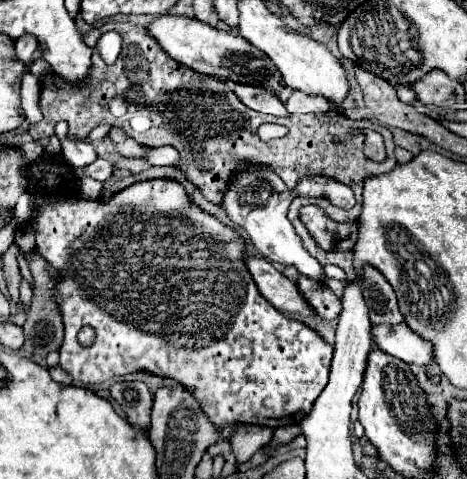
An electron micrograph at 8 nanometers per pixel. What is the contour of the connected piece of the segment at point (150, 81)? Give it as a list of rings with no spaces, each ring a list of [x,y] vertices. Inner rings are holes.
[[[105,22],[101,28],[93,28],[85,36],[85,42],[89,46],[95,46],[97,38],[107,30],[115,30],[123,38],[121,54],[113,66],[107,66],[99,56],[93,56],[89,74],[83,80],[79,80],[77,84],[63,80],[55,72],[45,74],[41,78],[39,106],[43,112],[43,120],[37,126],[29,126],[29,134],[33,136],[33,140],[43,144],[43,148],[45,148],[43,160],[61,160],[61,142],[55,136],[53,126],[59,120],[65,120],[69,124],[67,138],[71,138],[71,140],[85,140],[93,128],[107,124],[111,128],[113,126],[121,128],[127,136],[131,136],[133,140],[137,140],[139,144],[149,146],[149,148],[157,148],[157,146],[165,146],[165,144],[175,146],[181,154],[179,168],[183,170],[185,178],[189,178],[193,184],[197,184],[197,188],[201,188],[203,196],[211,202],[221,202],[221,196],[225,194],[225,180],[229,180],[229,172],[233,172],[233,168],[239,168],[247,162],[251,162],[251,164],[259,162],[259,164],[273,166],[279,172],[279,178],[291,190],[297,186],[301,176],[323,174],[323,176],[337,178],[339,182],[353,188],[357,204],[351,210],[341,210],[341,208],[335,208],[325,198],[295,196],[291,202],[291,224],[295,226],[297,234],[301,236],[305,250],[313,258],[317,258],[321,264],[337,264],[339,268],[345,270],[349,280],[355,280],[355,272],[351,268],[351,250],[343,252],[341,258],[337,258],[333,252],[321,250],[317,246],[317,242],[313,240],[313,236],[309,234],[309,230],[303,226],[303,222],[299,218],[299,208],[303,208],[307,204],[315,204],[321,210],[325,210],[325,214],[331,220],[355,222],[357,216],[361,214],[363,180],[373,174],[389,172],[397,164],[395,154],[393,154],[395,144],[393,144],[391,132],[385,126],[371,124],[367,120],[359,120],[359,122],[349,120],[335,110],[329,110],[331,116],[327,112],[327,114],[289,114],[283,118],[253,112],[251,108],[245,108],[245,104],[241,104],[241,100],[235,96],[233,90],[229,90],[225,86],[225,82],[221,82],[213,76],[197,74],[197,72],[177,64],[173,58],[169,58],[161,50],[161,46],[145,32],[145,26],[141,26],[141,24]],[[115,96],[121,96],[127,104],[127,112],[121,118],[115,118],[109,112],[109,102]],[[139,112],[141,112],[141,120],[147,120],[147,122],[141,122],[141,126],[143,126],[141,132],[131,126],[133,116],[137,116]],[[263,122],[283,124],[289,128],[289,132],[283,138],[275,138],[271,142],[261,142],[257,138],[257,128]],[[363,128],[371,128],[385,138],[387,158],[383,162],[369,160],[363,154],[365,136],[349,138],[351,130],[363,130]]]

